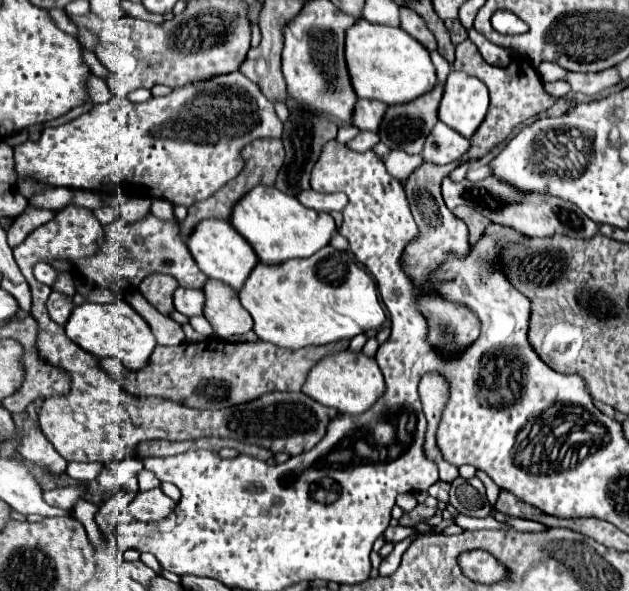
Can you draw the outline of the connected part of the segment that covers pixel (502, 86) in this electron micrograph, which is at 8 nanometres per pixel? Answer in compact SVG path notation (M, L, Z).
M466 39L466 41L462 41L456 47L454 69L456 71L464 71L464 73L468 73L472 77L478 77L488 87L488 91L490 91L490 109L488 109L488 115L486 115L484 123L480 125L480 129L474 133L474 139L470 139L472 149L466 153L466 157L462 157L462 161L464 159L484 157L490 149L494 149L498 143L502 143L512 133L512 129L518 123L538 115L540 111L548 109L556 101L556 97L544 93L542 79L538 79L538 73L528 63L528 59L522 57L522 55L514 55L512 63L508 67L494 67L494 65L486 63L482 59L480 51L476 49L476 45L470 39Z

